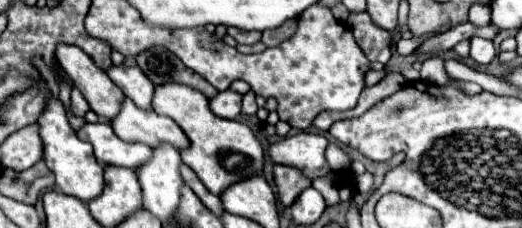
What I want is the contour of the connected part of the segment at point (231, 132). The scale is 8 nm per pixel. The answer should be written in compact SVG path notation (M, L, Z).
M166 82L156 86L152 108L156 114L172 118L186 132L190 144L188 148L180 150L180 158L196 172L196 176L212 194L220 196L220 192L230 184L262 172L264 152L252 130L238 120L216 118L208 108L208 98L202 92L184 84Z

